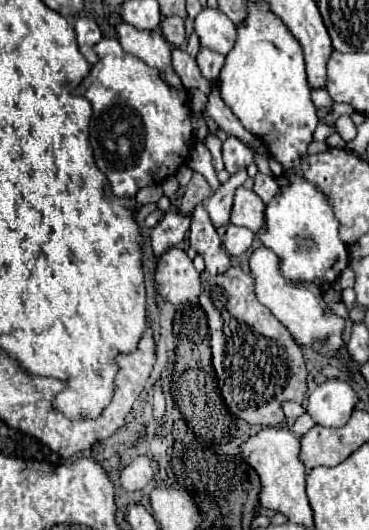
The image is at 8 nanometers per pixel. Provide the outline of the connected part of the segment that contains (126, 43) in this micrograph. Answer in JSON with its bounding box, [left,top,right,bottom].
[109,17,183,89]

